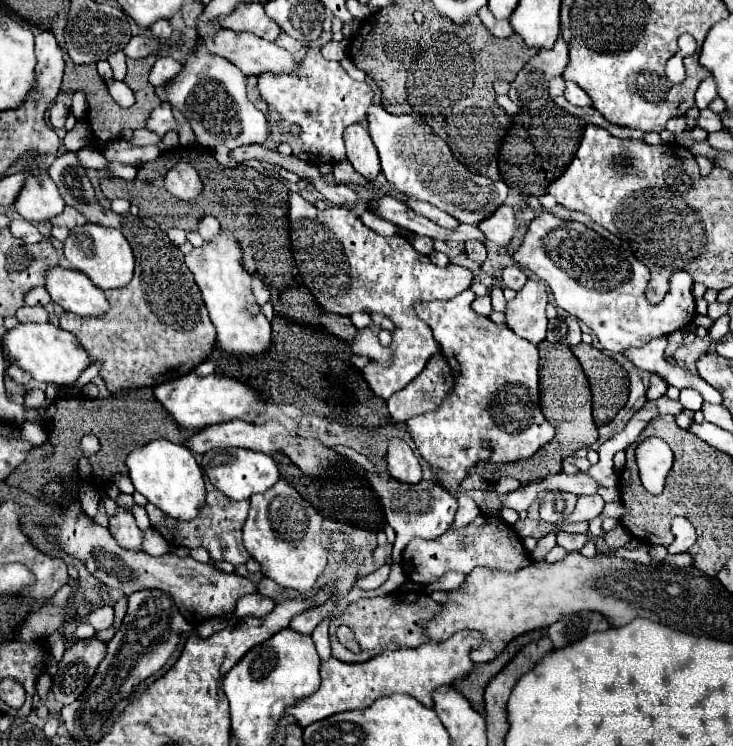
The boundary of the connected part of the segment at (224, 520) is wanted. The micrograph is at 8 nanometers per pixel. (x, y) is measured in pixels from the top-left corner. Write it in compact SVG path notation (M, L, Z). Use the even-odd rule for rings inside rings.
M208 491L206 495L206 505L202 507L200 515L194 521L178 521L178 519L170 519L168 515L164 515L158 507L154 507L152 503L146 505L146 513L150 517L150 527L160 531L162 537L176 547L188 547L188 549L196 549L196 547L204 547L212 561L228 561L232 565L242 565L250 559L248 551L242 545L242 527L244 521L248 517L248 501L232 501L228 497L224 497L224 493L220 491Z

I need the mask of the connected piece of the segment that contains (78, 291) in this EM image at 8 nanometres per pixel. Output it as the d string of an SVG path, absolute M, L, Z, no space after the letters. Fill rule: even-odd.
M54 265L46 271L46 283L50 297L64 311L76 313L80 317L98 317L108 311L108 301L88 277L76 269L66 269L62 265Z

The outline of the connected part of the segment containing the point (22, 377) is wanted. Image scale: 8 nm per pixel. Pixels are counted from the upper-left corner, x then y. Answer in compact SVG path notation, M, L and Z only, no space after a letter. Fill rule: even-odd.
M10 365L6 371L8 371L8 375L10 375L16 383L20 383L20 385L28 385L30 375L28 375L24 369L20 369L18 365Z

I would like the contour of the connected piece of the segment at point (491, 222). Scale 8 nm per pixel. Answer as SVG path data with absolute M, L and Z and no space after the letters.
M500 205L500 209L496 209L496 213L492 213L490 217L486 217L484 221L478 223L478 229L486 235L488 241L498 243L498 245L508 245L518 231L512 207Z

